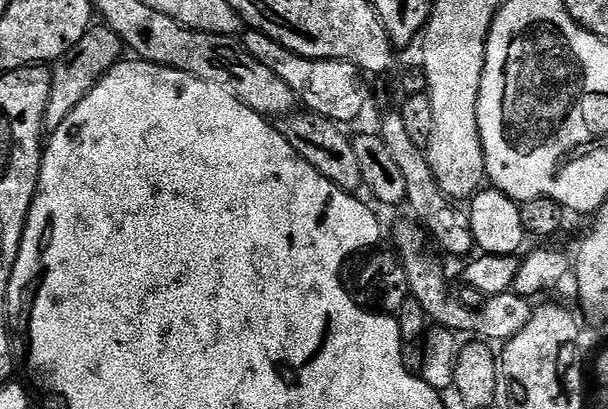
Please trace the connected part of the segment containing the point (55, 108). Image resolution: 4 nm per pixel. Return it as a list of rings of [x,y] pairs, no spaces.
[[[103,23],[93,24],[92,28],[81,41],[74,43],[64,52],[63,57],[55,62],[52,69],[52,87],[50,89],[50,103],[46,103],[46,115],[44,116],[44,128],[51,131],[62,127],[62,123],[86,99],[86,95],[100,80],[119,65],[122,60],[122,40],[113,29],[109,29]]]

